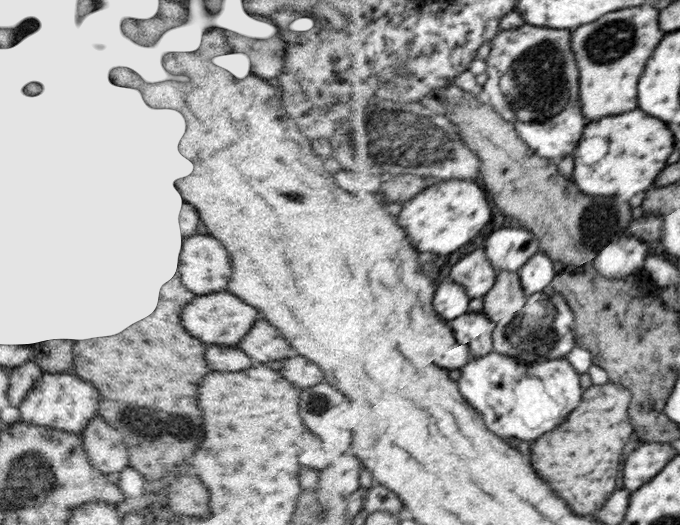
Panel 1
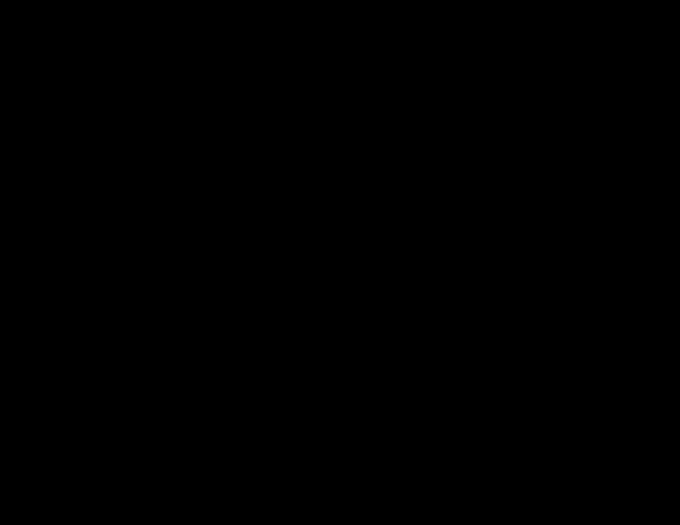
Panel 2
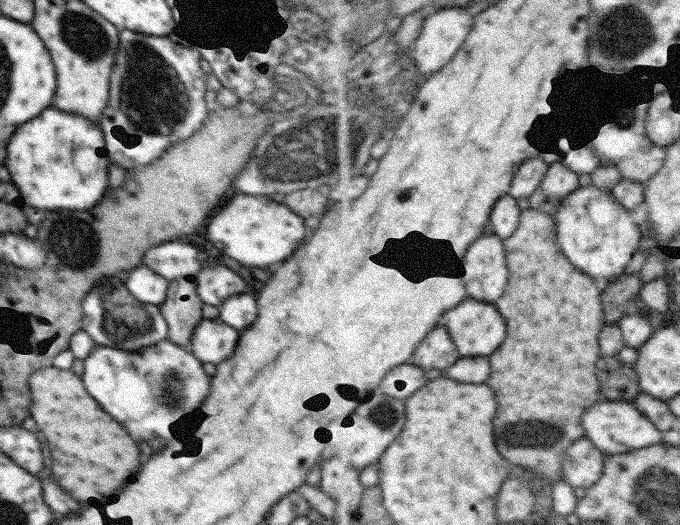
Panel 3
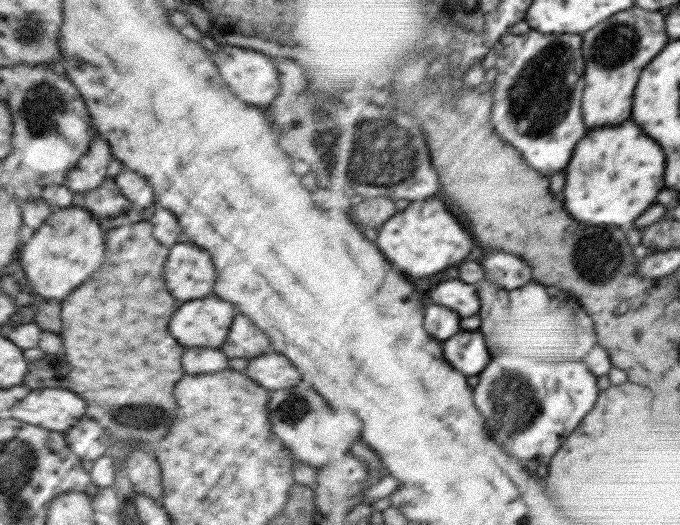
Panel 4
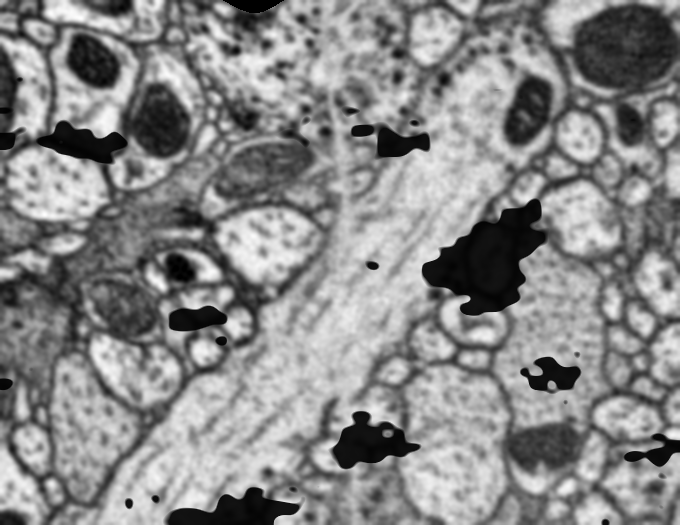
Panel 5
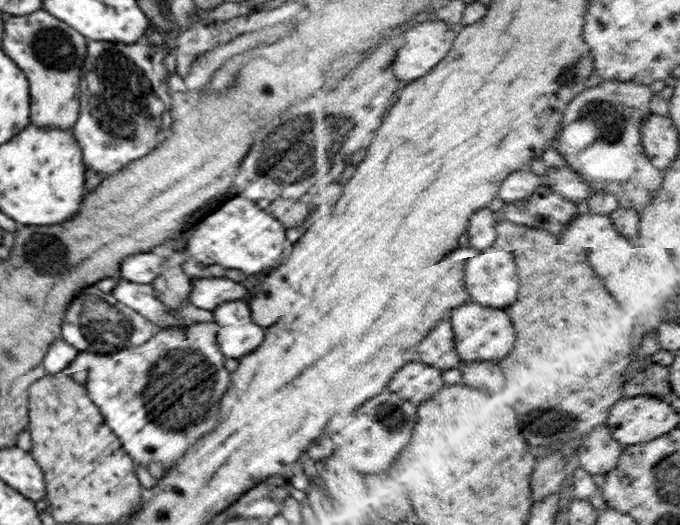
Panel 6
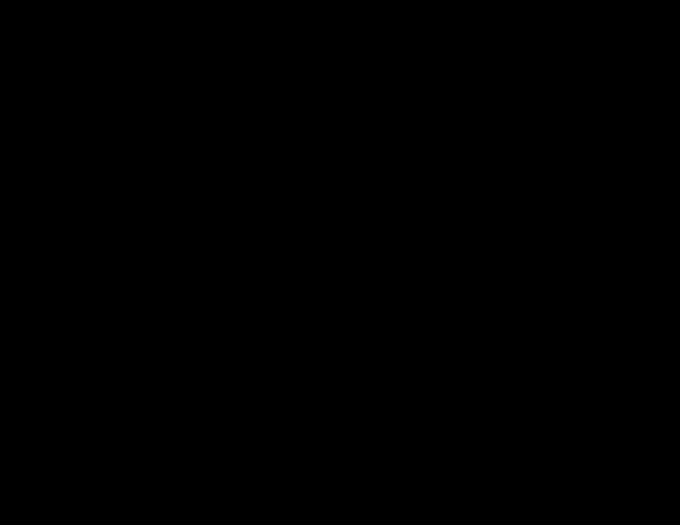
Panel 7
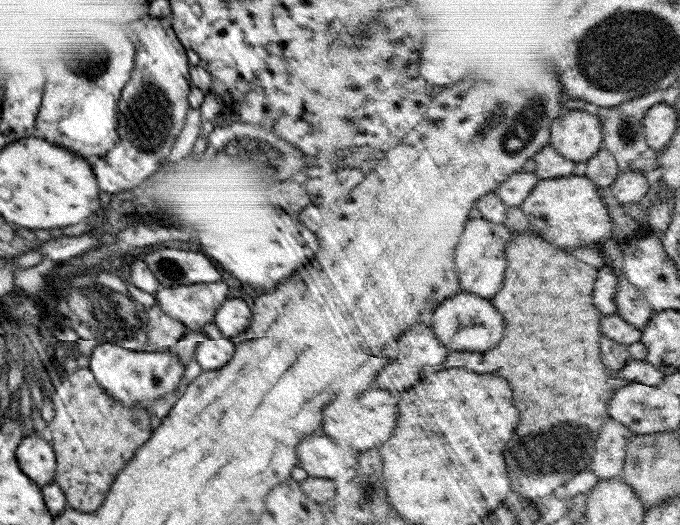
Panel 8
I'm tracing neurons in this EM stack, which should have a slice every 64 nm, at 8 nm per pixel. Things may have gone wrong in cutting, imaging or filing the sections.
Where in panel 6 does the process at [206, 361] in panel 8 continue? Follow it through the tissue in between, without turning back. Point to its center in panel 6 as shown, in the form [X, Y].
[237, 337]

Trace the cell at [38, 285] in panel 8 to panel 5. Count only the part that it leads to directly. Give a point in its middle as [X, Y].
[36, 263]

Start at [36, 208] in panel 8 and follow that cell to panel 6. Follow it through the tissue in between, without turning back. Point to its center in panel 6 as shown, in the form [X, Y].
[35, 179]

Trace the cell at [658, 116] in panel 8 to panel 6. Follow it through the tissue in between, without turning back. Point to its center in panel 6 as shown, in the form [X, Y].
[663, 137]

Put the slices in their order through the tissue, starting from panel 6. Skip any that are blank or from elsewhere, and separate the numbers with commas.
6, 4, 3, 1, 5, 8

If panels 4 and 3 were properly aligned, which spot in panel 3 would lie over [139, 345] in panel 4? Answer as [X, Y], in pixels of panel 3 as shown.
[529, 351]

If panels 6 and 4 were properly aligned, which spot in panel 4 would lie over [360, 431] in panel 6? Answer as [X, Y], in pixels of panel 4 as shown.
[325, 428]

